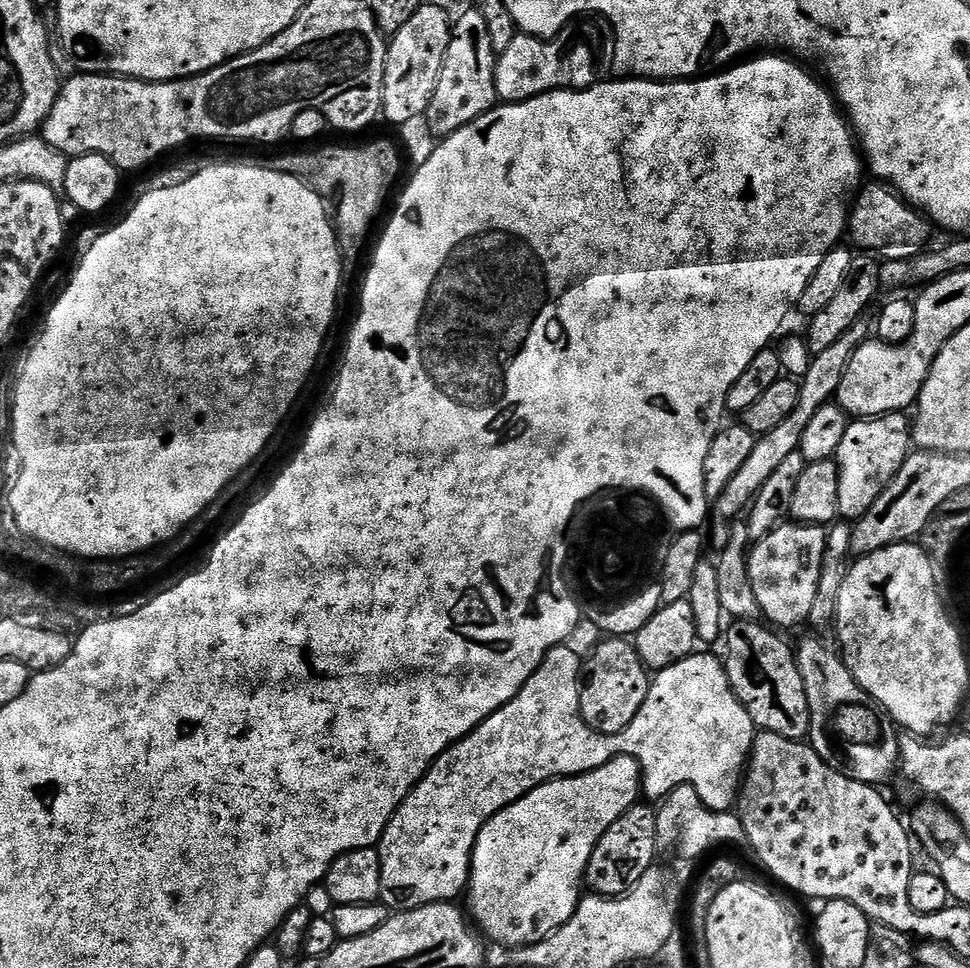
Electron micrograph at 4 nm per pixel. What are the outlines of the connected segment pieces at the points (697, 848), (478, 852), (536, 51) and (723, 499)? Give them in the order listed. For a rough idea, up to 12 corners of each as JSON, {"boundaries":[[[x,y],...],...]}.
{"boundaries":[[[691,784],[656,808],[656,847],[688,860],[748,844],[735,811],[712,812]],[[630,755],[486,826],[466,912],[509,950],[573,916],[594,846],[638,803]],[[517,34],[496,58],[506,104],[568,90],[568,44]],[[850,326],[812,357],[790,418],[757,439],[754,454],[714,502],[712,540],[727,546],[802,430],[833,403],[849,358],[870,328]]]}

